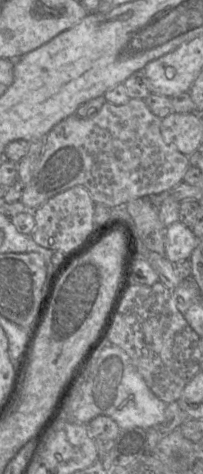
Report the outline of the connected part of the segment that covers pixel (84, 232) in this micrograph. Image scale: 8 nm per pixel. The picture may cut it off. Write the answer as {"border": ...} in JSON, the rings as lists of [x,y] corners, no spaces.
{"border":[[[76,185],[68,190],[58,193],[48,199],[33,212],[35,227],[32,232],[34,241],[52,251],[61,251],[64,254],[79,248],[94,231],[95,203],[89,191]]]}

